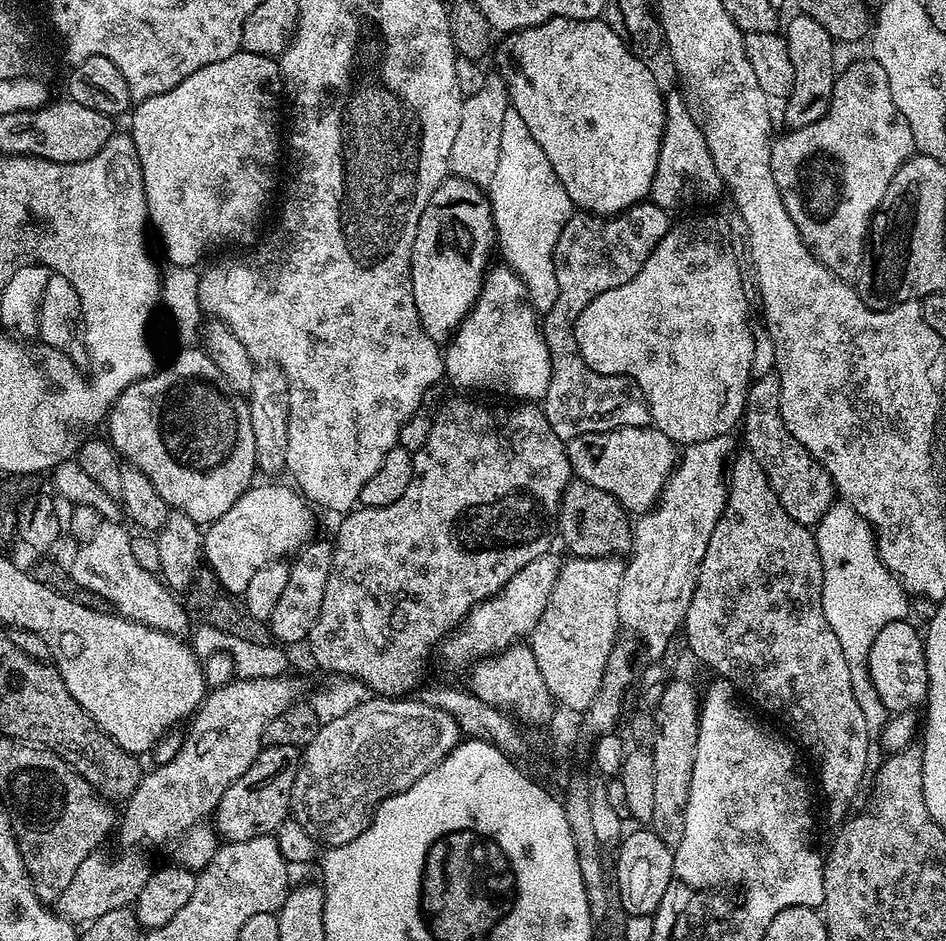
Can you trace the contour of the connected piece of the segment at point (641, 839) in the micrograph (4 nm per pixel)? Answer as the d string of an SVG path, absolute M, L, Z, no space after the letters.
M650 830L631 832L629 831L618 845L620 853L616 856L616 868L614 864L614 888L618 893L619 907L623 911L625 908L628 916L652 916L662 902L662 894L666 894L666 886L670 886L673 849L666 842L662 842L662 838L658 838L658 834L654 834Z

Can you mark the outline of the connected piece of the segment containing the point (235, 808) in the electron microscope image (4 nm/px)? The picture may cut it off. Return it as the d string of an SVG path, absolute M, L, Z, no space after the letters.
M268 744L261 747L250 770L246 770L246 774L242 774L242 778L238 778L238 782L230 785L226 794L222 794L222 798L218 802L214 816L215 819L220 819L220 824L218 823L219 835L225 841L233 840L234 842L244 842L250 838L273 835L277 831L275 828L284 819L289 819L292 810L292 791L294 790L294 782L298 778L301 759L301 749L289 744Z

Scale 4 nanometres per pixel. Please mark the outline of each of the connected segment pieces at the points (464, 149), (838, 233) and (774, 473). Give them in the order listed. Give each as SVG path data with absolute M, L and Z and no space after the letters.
M499 74L485 75L484 85L478 94L467 97L458 122L458 134L454 134L454 146L450 146L448 166L453 176L468 180L471 184L487 186L494 178L498 166L498 150L502 146L502 118L510 111L508 86Z
M871 58L854 61L845 72L843 69L837 75L826 114L810 126L785 133L785 136L777 135L773 139L770 150L770 170L782 194L782 202L790 218L794 218L802 242L806 242L817 260L837 278L855 277L866 256L866 241L876 207L886 194L886 186L890 186L894 174L913 155L916 146L906 118L902 118L898 106L894 106L886 70Z
M775 371L755 377L749 383L742 417L743 428L747 451L752 452L762 466L786 514L790 514L790 518L799 524L815 526L834 502L832 479L828 471L808 453L806 446L802 446L802 442L786 430L780 413L780 380Z

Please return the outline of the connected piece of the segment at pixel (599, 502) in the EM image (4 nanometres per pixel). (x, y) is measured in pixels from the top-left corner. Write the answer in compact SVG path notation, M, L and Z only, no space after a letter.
M568 481L566 490L560 499L560 510L556 513L558 536L564 539L573 557L577 556L611 556L620 558L632 547L633 525L629 513L606 490L598 490L598 486L590 486L590 482Z

